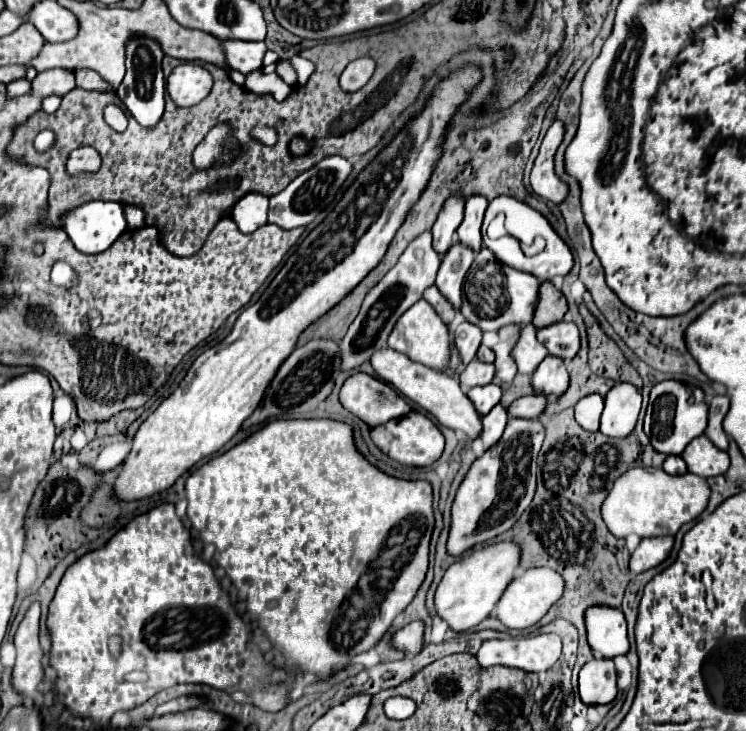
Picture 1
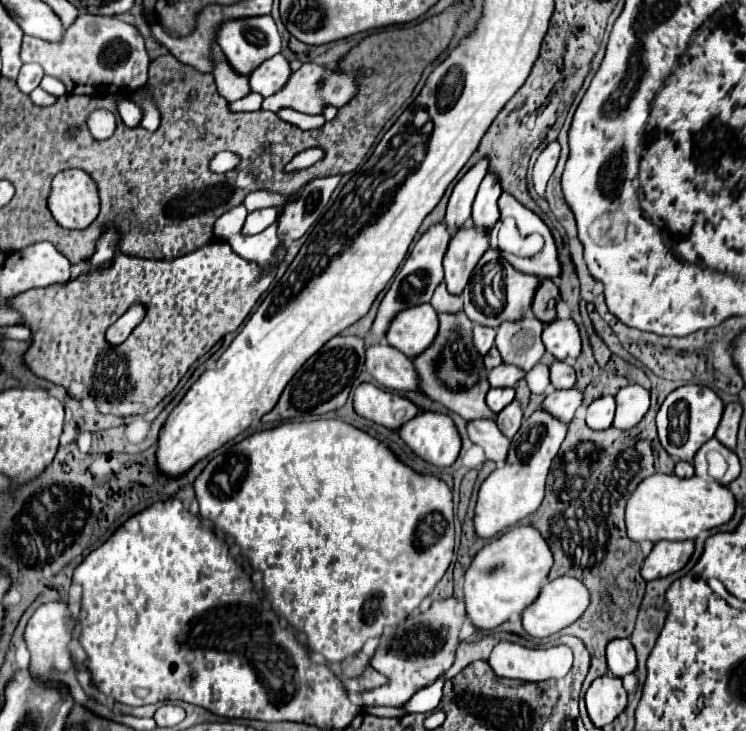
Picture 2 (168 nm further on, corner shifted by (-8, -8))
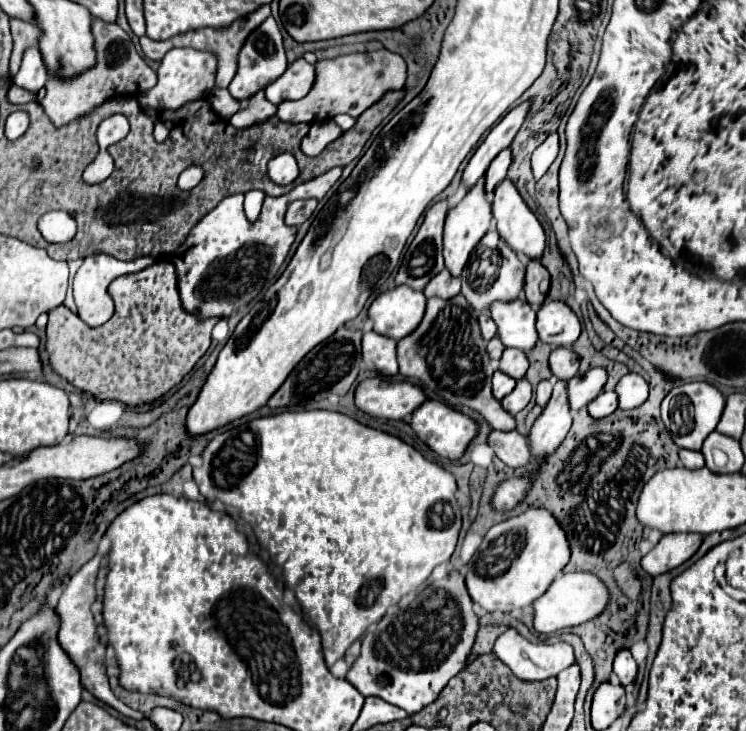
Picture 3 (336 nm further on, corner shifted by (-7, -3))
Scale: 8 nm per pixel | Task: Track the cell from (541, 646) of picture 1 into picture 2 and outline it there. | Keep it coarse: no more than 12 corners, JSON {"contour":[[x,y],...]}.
{"contour":[[500,641],[488,659],[496,675],[560,679],[572,667],[566,645],[528,649]]}

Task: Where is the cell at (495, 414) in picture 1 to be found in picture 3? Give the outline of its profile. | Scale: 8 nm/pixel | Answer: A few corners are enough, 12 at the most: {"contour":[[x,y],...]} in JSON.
{"contour":[[527,378],[517,380],[513,392],[501,400],[507,412],[517,414],[533,394]]}

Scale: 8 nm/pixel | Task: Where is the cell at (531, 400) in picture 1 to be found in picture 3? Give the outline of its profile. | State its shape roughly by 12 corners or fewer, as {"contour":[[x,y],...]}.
{"contour":[[591,368],[567,384],[577,412],[599,396],[607,370]]}

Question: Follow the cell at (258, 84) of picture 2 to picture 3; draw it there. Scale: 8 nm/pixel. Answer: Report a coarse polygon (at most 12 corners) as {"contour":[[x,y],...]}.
{"contour":[[299,58],[265,98],[271,104],[299,100],[315,82],[315,64]]}

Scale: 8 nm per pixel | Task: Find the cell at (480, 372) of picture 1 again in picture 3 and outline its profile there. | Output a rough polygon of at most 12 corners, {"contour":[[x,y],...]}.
{"contour":[[507,348],[499,370],[519,380],[529,368],[525,352]]}

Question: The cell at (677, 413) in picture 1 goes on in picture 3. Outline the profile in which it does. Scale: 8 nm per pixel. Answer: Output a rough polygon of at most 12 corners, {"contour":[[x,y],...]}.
{"contour":[[707,382],[673,388],[661,404],[679,448],[701,450],[725,398]]}

